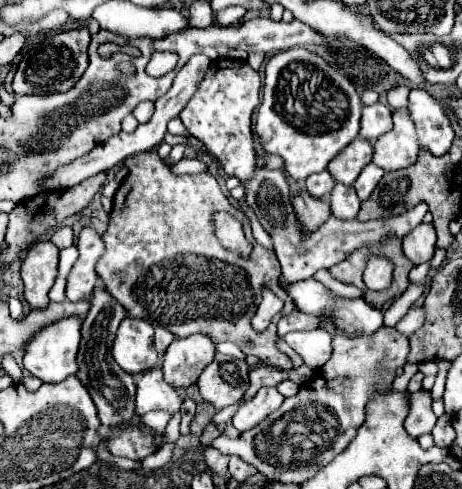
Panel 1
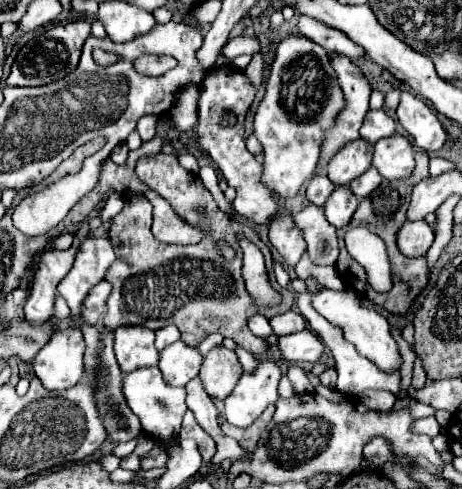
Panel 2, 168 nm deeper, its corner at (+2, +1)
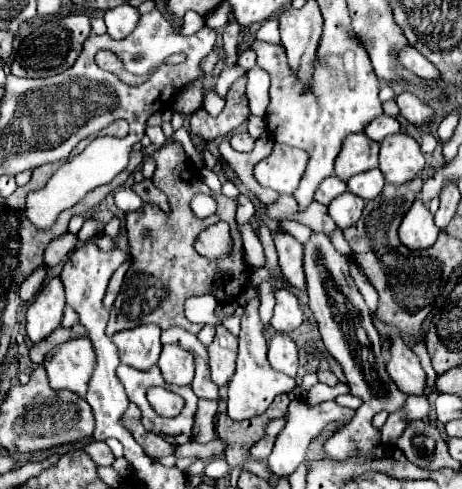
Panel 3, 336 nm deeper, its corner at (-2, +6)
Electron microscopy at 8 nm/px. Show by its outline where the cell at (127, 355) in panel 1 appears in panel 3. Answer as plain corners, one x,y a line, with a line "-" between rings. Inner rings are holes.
141,325
129,331
119,331
111,339
119,349
121,363
139,371
147,371
157,365
161,353
159,335
161,329
157,329
157,325

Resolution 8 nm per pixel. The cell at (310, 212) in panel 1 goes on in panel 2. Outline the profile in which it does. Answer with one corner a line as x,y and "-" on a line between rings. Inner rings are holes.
289,212
279,214
271,222
269,242
273,244
273,248
279,252
281,260
287,266
295,266
307,250
303,230
297,230
297,226
293,226
293,216

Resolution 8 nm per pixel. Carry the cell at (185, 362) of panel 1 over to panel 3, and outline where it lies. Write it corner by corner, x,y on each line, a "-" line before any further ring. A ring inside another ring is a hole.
165,345
159,357
159,369
167,383
191,385
195,375
193,355
181,349
179,345

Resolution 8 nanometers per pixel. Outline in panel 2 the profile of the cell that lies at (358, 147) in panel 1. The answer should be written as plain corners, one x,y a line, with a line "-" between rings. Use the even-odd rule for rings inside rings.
357,138
345,144
331,160
329,160
329,180
335,184
351,184
357,176
361,176
371,166
373,144

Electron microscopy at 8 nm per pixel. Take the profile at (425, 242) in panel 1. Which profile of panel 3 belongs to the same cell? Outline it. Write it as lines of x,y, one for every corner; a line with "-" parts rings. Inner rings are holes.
417,197
399,225
399,239
409,249
427,249
437,241
439,229
433,223
431,211

